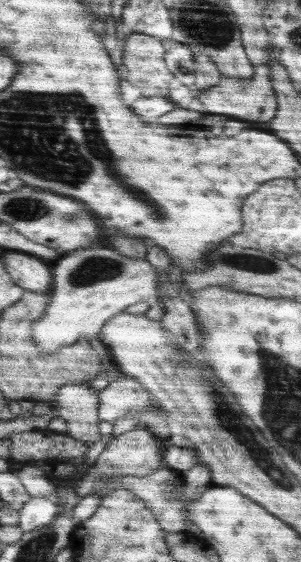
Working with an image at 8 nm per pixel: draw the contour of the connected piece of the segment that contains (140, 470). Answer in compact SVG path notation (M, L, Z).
M136 427L130 432L120 434L118 438L111 439L106 444L106 448L100 453L93 467L87 470L87 475L82 475L78 480L74 481L73 487L76 494L80 499L90 494L93 486L95 486L101 476L116 474L116 476L126 478L128 475L137 477L151 475L164 464L164 452L167 445L166 441L159 440L145 427Z

